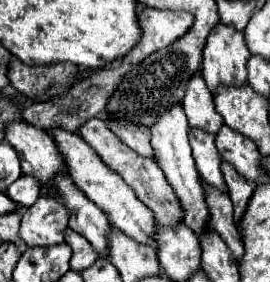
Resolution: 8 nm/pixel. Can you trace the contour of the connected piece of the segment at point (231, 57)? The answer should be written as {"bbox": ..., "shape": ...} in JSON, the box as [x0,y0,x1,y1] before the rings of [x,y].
{"bbox":[202,23,250,95],"shape":[[[218,23],[206,39],[202,55],[202,77],[212,95],[220,85],[246,85],[246,63],[250,59],[244,33]]]}

